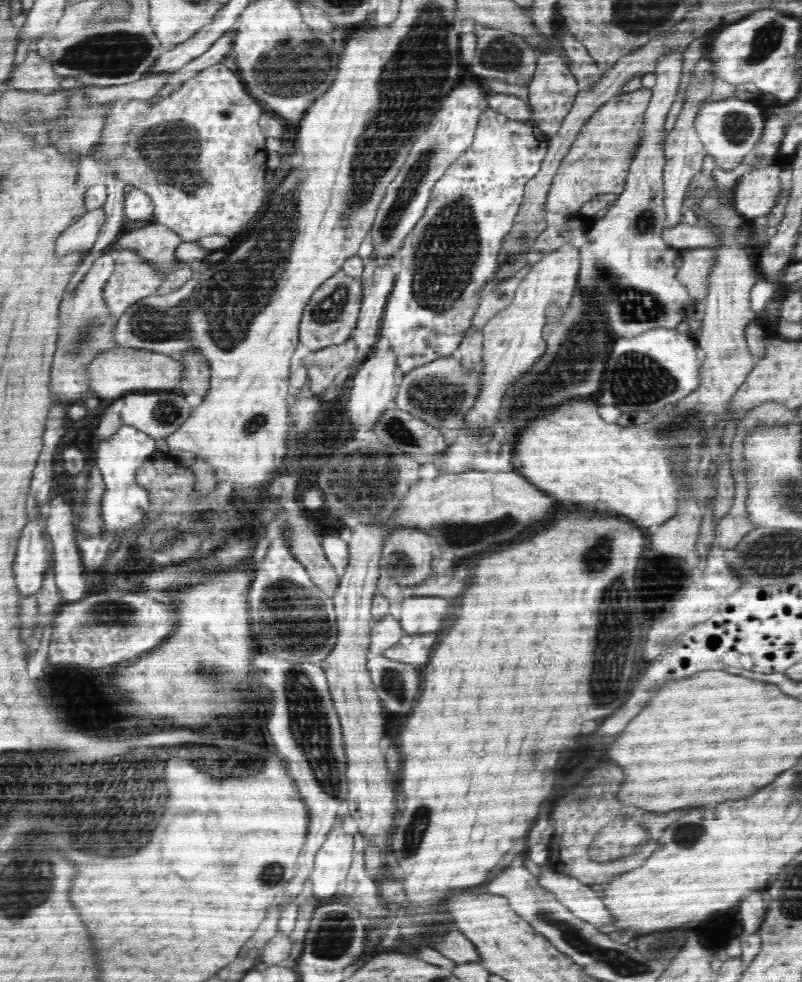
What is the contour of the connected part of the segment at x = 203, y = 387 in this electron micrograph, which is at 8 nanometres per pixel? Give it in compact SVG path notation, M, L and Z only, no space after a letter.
M196 348L182 355L182 365L185 366L183 378L180 379L180 392L185 395L186 402L191 408L198 407L204 402L210 390L211 369L204 356Z

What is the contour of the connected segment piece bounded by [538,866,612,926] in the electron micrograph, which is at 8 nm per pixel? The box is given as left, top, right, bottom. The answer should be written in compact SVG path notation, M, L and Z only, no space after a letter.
M542 866L538 882L546 890L556 894L558 902L564 904L566 908L570 908L578 918L582 918L586 922L592 922L596 926L612 922L612 916L604 908L600 896L594 890L590 890L588 886L584 886L582 882L578 882L576 878L556 874L556 872L548 870L546 866Z

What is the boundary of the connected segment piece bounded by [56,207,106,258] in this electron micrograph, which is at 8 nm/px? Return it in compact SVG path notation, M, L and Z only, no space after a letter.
M101 207L86 212L72 226L68 226L68 230L64 230L56 240L56 258L62 258L72 252L82 252L84 256L91 251L105 218L105 212Z

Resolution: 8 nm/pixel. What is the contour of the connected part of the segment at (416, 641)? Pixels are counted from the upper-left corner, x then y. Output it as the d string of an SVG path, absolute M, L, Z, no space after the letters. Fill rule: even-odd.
M436 632L422 635L403 635L398 644L384 650L382 654L390 660L397 660L406 664L417 665L423 668L432 654L432 646L436 644Z

